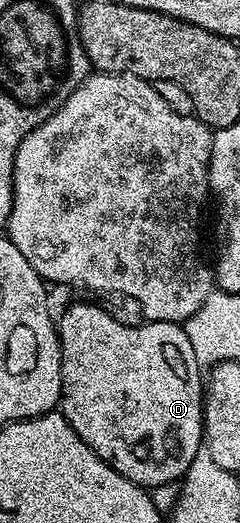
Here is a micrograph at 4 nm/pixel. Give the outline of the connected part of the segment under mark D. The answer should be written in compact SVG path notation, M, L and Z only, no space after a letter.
M76 302L64 315L58 318L60 336L60 359L62 360L62 388L60 389L59 413L78 432L78 436L106 464L110 464L122 476L145 488L164 486L167 482L179 483L184 473L193 466L194 456L201 453L204 442L204 404L206 401L206 382L200 379L202 367L198 364L198 356L194 356L194 348L190 348L190 340L186 336L183 325L174 322L145 321L144 326L129 324L121 320L115 313L107 314L100 306L87 306L84 302Z

